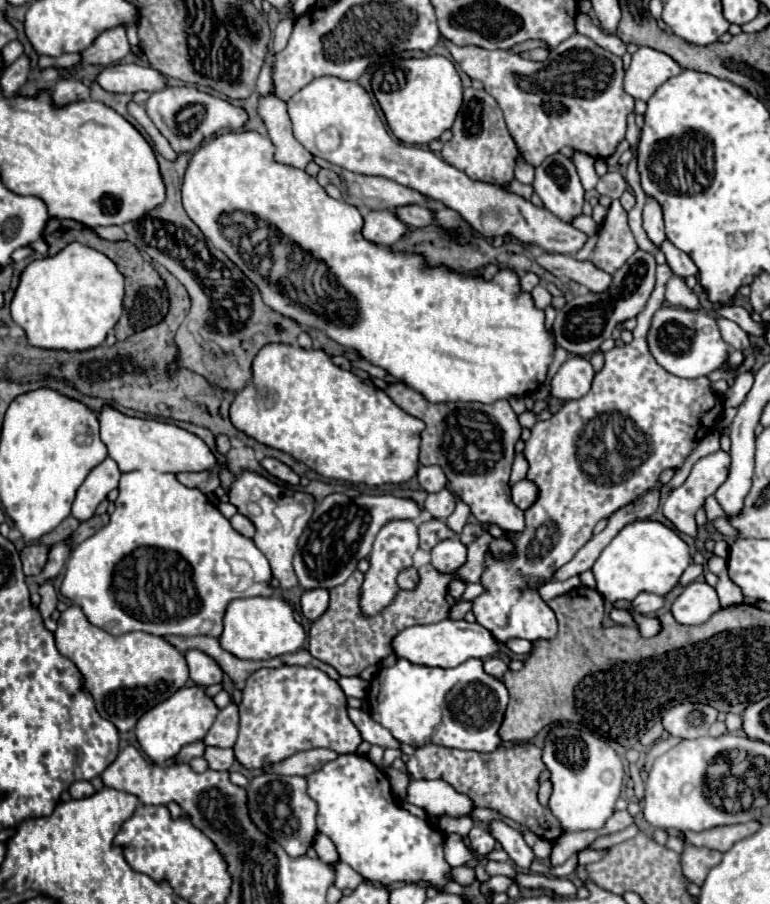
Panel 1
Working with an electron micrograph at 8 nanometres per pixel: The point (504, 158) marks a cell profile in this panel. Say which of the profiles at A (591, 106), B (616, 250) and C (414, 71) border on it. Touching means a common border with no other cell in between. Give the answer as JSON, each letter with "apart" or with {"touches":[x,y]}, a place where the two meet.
{"A":{"touches":[504,121]},"B":"apart","C":{"touches":[459,109]}}

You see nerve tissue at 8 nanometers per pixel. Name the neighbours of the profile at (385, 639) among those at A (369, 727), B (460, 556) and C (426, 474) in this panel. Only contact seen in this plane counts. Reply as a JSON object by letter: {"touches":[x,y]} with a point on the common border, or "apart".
{"A":"apart","B":{"touches":[439,570]},"C":"apart"}

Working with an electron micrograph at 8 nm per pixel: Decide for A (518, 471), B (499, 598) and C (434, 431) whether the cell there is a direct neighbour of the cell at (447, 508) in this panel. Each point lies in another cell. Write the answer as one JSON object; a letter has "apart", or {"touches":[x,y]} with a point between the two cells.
{"A":"apart","B":"apart","C":{"touches":[452,493]}}

